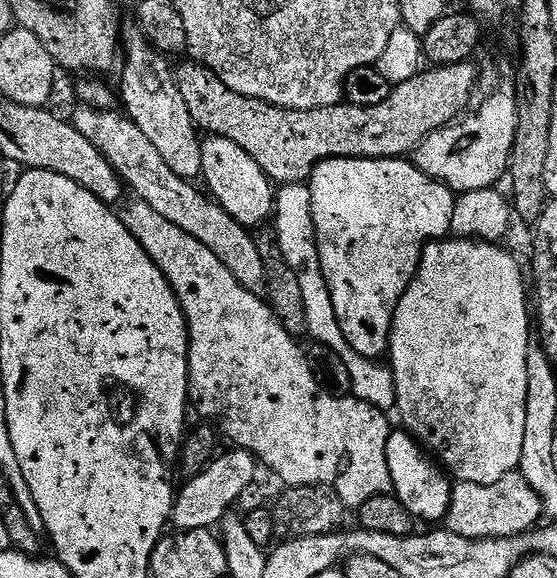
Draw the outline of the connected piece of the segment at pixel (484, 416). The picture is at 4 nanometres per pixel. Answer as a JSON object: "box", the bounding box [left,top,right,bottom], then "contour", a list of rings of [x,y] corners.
{"box":[389,237,533,485],"contour":[[[458,237],[428,243],[423,248],[417,273],[397,305],[389,340],[389,366],[395,382],[394,410],[399,411],[399,419],[403,422],[400,423],[402,430],[420,447],[430,452],[452,480],[473,485],[493,485],[496,481],[501,481],[501,477],[516,474],[521,461],[521,444],[525,441],[525,401],[529,393],[527,358],[533,346],[533,315],[529,310],[529,287],[528,284],[527,287],[523,284],[523,271],[519,268],[518,261],[501,248],[502,246],[493,243]]]}

